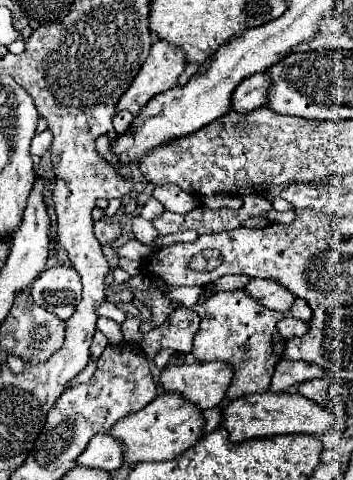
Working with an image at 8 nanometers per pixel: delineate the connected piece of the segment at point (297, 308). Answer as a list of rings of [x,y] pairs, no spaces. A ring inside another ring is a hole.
[[[297,299],[293,303],[293,307],[291,307],[291,315],[301,319],[301,321],[305,321],[305,323],[309,323],[311,321],[311,307],[303,299]]]

